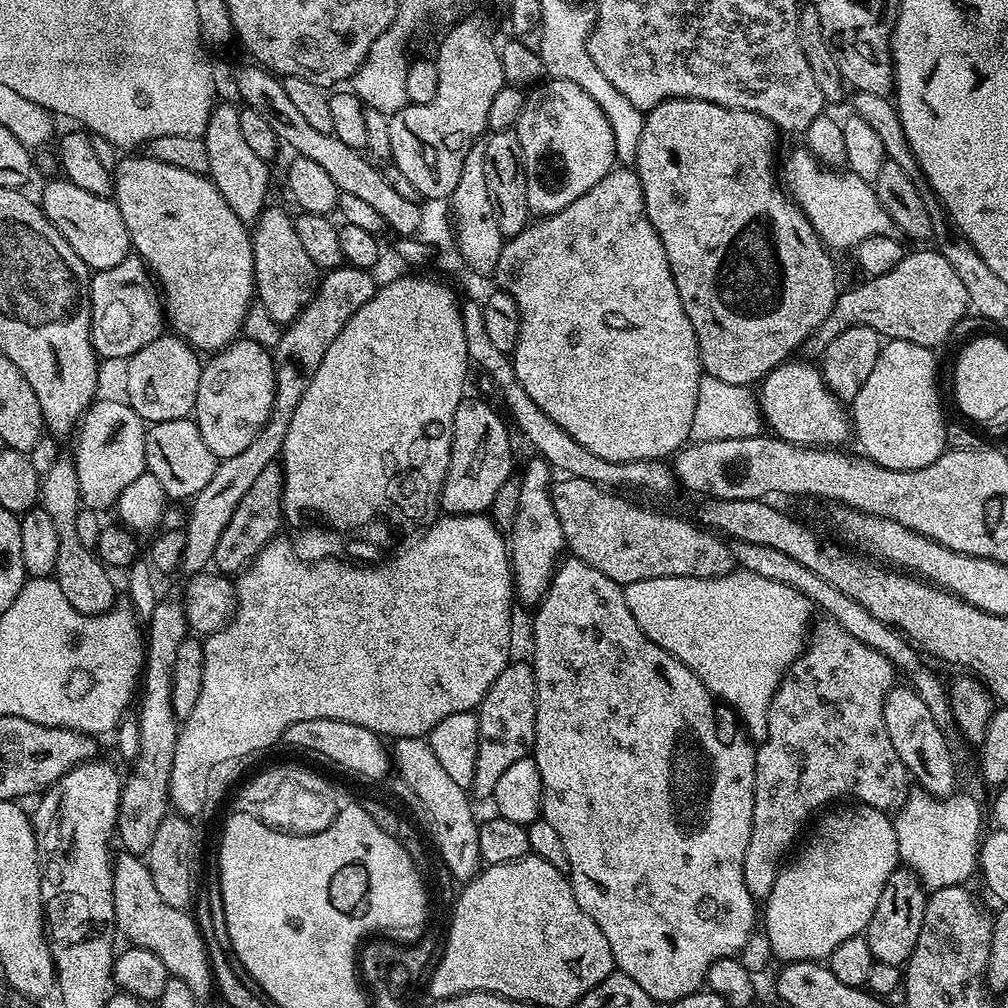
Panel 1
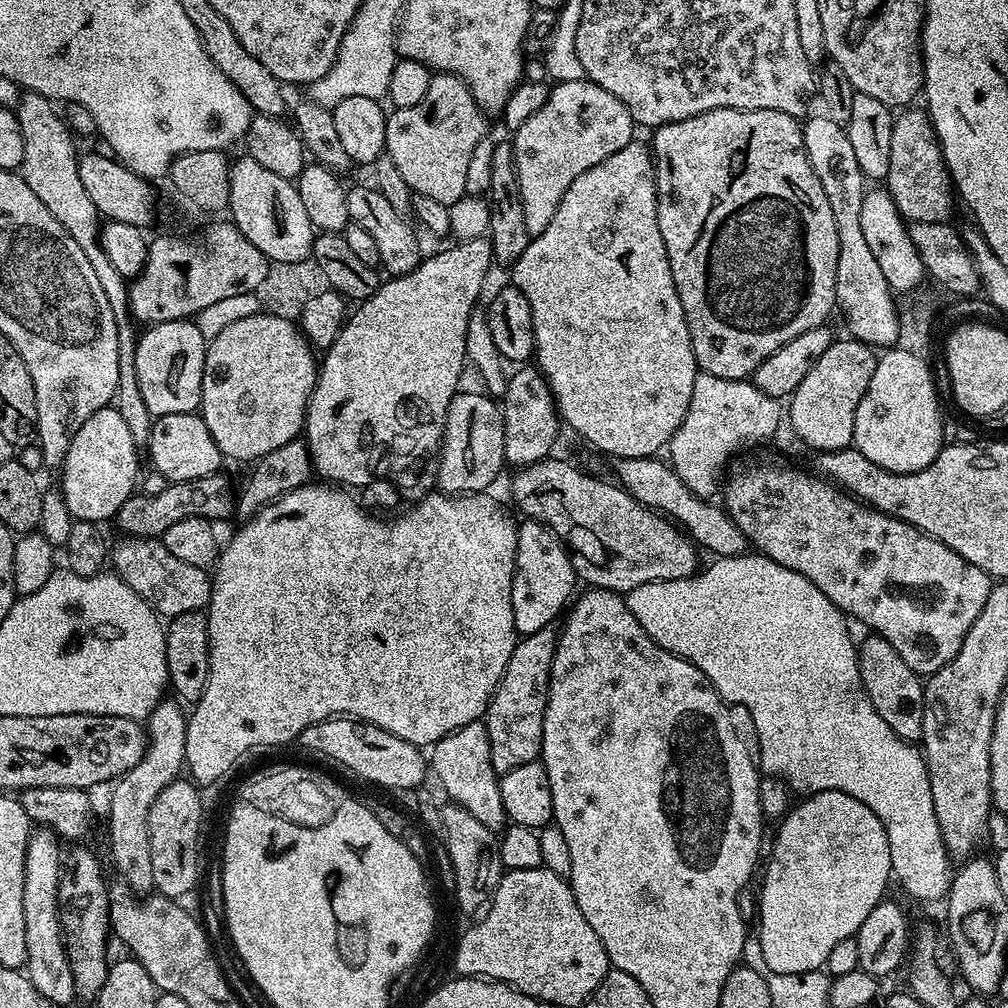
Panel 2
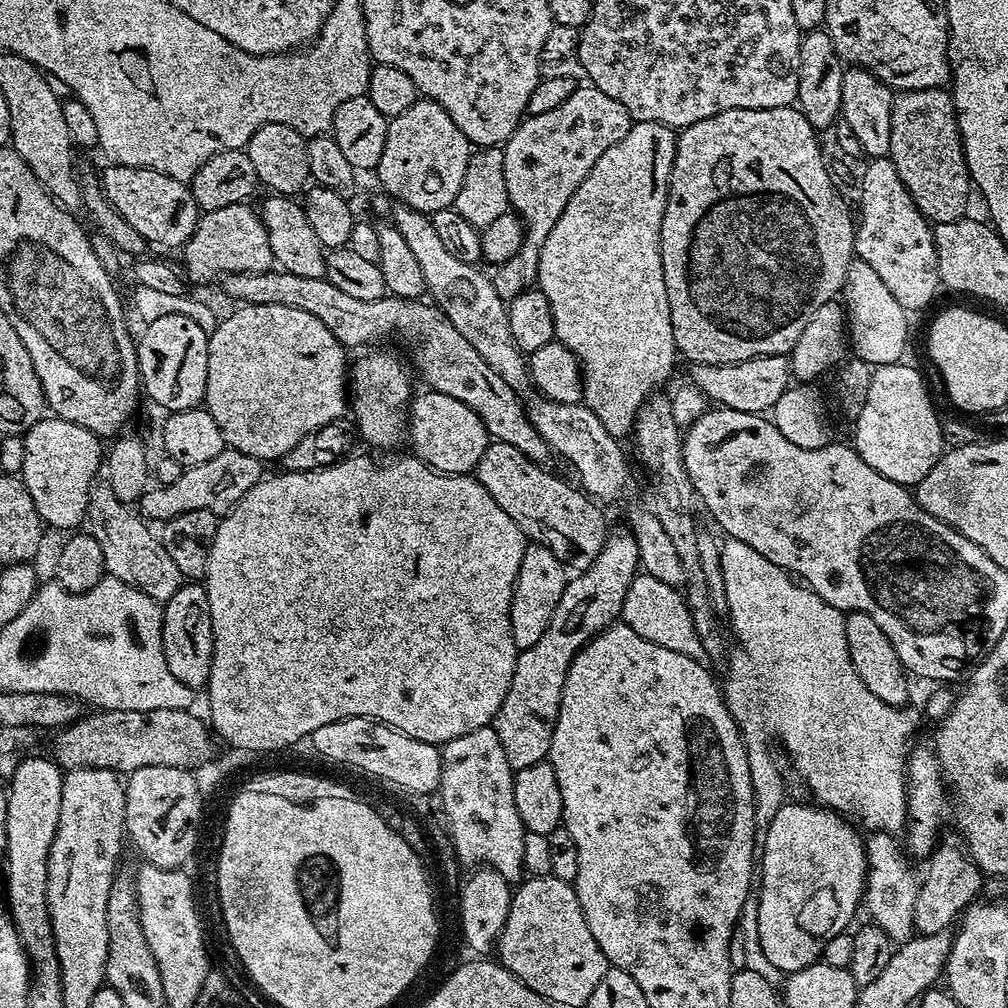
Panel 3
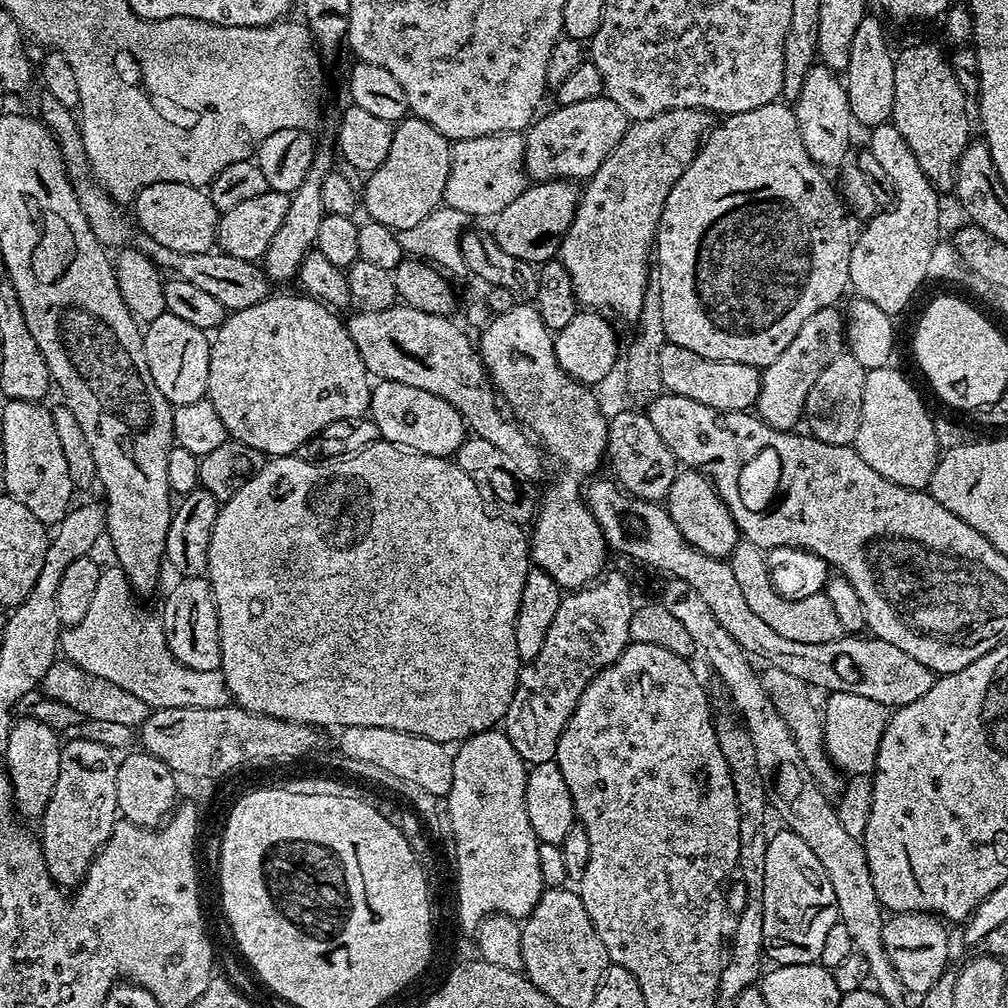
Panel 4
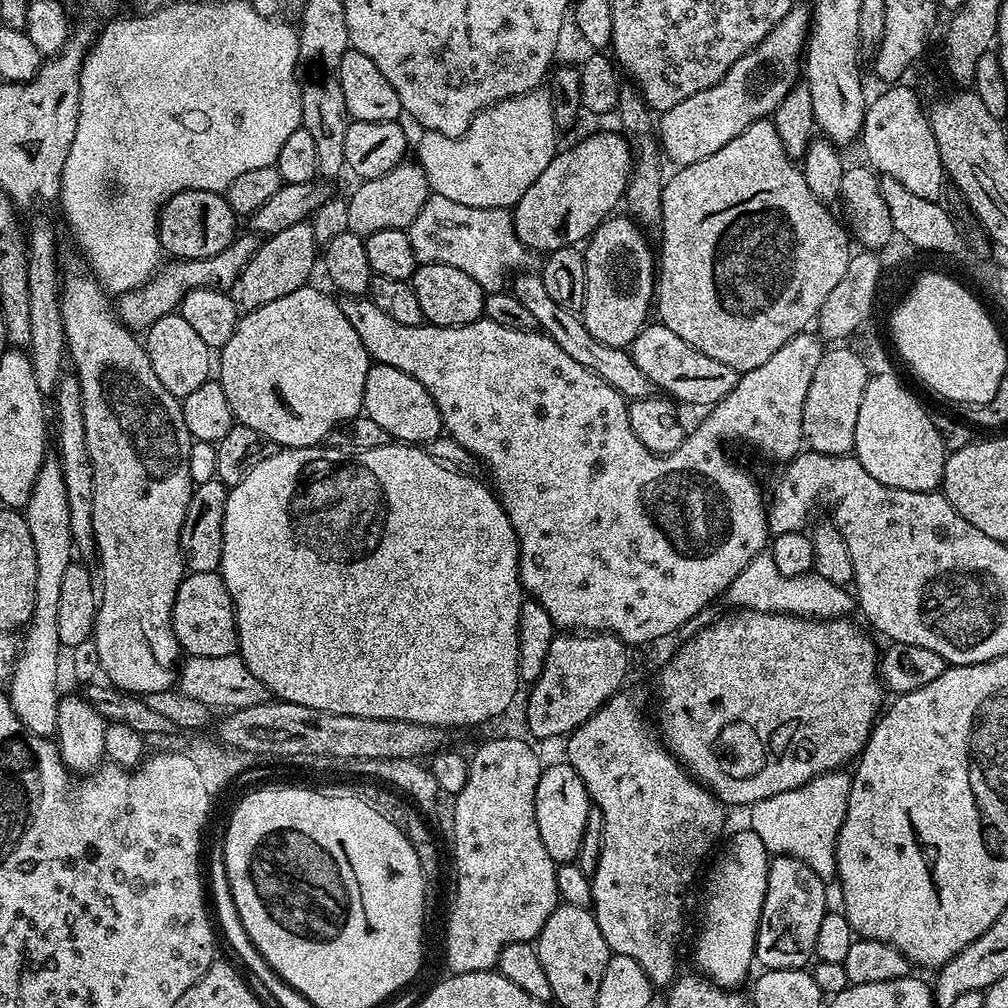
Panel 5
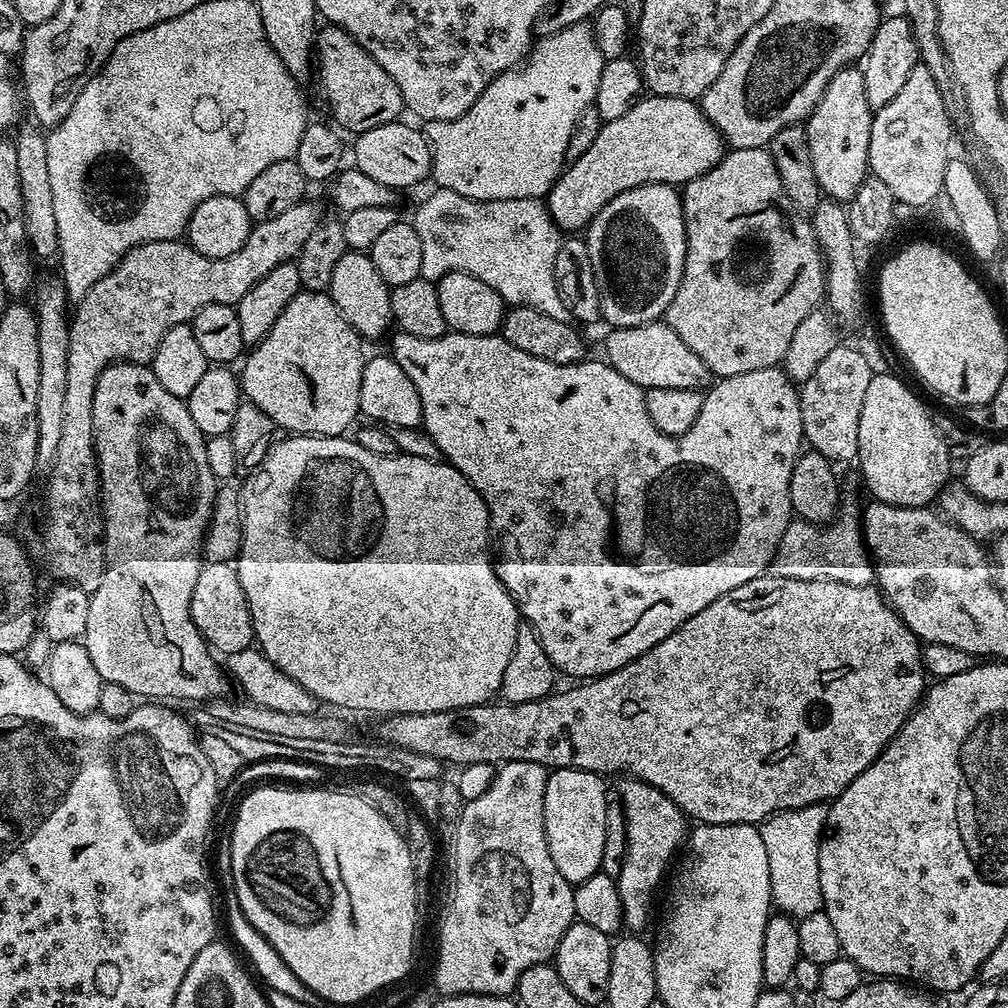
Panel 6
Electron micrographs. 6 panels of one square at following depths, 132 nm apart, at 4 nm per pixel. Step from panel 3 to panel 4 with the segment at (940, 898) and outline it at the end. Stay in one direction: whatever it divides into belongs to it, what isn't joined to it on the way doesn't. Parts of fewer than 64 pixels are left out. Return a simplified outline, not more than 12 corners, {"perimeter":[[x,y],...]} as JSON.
{"perimeter":[[897,912],[882,942],[898,978],[923,994],[949,971],[945,921]]}

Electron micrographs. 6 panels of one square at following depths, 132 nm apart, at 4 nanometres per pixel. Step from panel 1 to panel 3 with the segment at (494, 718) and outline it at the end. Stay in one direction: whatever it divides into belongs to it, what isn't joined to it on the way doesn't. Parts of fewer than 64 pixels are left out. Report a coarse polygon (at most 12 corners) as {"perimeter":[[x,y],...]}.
{"perimeter":[[613,527],[546,634],[517,655],[494,721],[513,770],[547,761],[566,674],[621,619],[640,567]]}

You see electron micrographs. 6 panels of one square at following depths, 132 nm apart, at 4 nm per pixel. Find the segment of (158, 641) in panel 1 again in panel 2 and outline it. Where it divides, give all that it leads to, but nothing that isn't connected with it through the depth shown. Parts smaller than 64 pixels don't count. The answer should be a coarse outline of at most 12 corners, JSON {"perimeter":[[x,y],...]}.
{"perimeter":[[176,698],[146,721],[142,762],[111,785],[117,877],[154,888],[150,806],[185,767],[188,716]]}

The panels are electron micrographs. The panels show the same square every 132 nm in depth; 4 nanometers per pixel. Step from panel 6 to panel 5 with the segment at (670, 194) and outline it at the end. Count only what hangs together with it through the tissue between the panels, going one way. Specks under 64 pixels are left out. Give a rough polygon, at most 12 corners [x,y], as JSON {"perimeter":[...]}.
{"perimeter":[[613,214],[583,245],[586,330],[628,348],[650,320],[658,264]]}

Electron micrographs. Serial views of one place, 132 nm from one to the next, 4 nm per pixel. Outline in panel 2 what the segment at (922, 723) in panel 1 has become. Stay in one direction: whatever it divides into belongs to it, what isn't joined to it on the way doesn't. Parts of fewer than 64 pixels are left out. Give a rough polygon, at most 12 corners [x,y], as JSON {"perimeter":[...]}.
{"perimeter":[[886,638],[858,644],[860,682],[886,726],[920,740],[924,684]]}

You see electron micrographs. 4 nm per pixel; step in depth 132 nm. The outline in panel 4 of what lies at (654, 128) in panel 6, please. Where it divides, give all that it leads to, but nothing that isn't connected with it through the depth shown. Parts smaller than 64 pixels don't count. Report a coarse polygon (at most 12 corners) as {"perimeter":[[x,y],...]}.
{"perimeter":[[571,179],[532,182],[490,231],[537,266],[574,222]]}

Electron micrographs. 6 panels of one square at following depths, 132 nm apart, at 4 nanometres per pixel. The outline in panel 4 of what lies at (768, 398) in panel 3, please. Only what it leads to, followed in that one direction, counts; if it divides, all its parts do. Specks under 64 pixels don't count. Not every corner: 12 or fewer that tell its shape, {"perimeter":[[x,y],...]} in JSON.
{"perimeter":[[667,343],[663,387],[719,412],[747,412],[761,369]]}

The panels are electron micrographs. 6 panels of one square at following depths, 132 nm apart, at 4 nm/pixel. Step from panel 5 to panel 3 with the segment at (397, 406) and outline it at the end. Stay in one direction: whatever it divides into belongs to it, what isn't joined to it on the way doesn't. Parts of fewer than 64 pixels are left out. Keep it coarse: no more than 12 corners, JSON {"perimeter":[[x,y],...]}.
{"perimeter":[[424,390],[411,401],[411,451],[438,472],[471,473],[488,449],[466,402]]}

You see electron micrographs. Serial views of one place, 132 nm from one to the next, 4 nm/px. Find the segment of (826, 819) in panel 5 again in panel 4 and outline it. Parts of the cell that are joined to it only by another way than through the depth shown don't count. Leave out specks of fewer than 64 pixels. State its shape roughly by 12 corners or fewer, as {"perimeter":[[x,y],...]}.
{"perimeter":[[764,664],[759,676],[828,794],[842,773],[824,749],[826,696]]}

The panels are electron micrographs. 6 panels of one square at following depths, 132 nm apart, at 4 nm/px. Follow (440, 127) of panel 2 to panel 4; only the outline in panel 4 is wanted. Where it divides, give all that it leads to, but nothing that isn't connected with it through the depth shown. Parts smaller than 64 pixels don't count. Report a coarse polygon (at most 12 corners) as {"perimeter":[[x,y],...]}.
{"perimeter":[[409,115],[367,173],[362,212],[393,232],[444,204],[452,144]]}

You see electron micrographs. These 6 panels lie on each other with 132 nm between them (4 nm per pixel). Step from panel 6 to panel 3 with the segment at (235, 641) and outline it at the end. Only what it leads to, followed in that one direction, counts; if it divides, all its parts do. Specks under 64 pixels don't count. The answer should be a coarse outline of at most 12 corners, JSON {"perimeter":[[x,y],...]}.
{"perimeter":[[203,583],[163,601],[162,650],[178,682],[203,689],[214,650]]}

